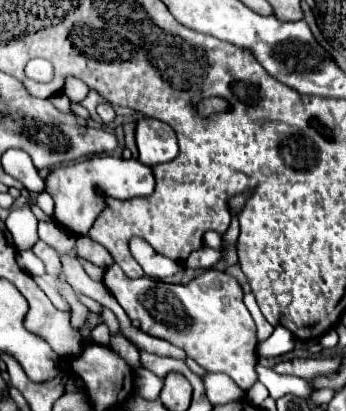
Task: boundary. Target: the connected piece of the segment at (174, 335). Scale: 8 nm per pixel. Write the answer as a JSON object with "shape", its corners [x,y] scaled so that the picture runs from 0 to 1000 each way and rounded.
{"shape":[[[321,645],[303,664],[303,693],[373,776],[402,781],[408,805],[425,815],[465,820],[535,849],[540,869],[564,873],[587,898],[662,912],[697,946],[720,946],[743,927],[737,786],[702,737],[702,703],[673,669],[598,655],[540,693],[494,693],[436,674],[373,679],[344,645]]]}

